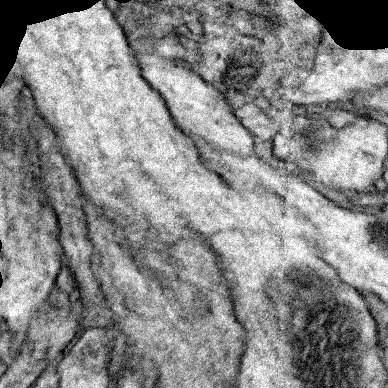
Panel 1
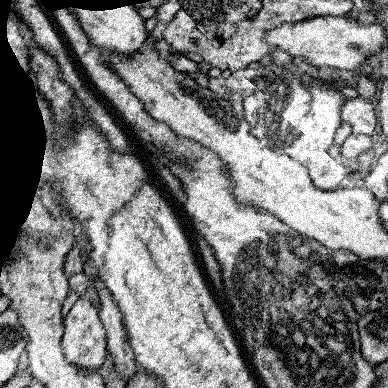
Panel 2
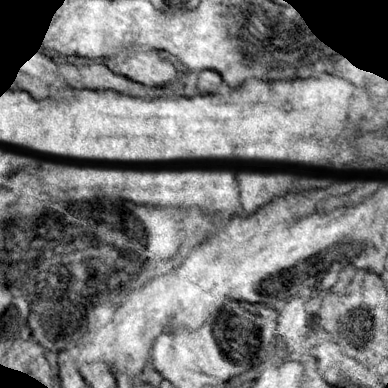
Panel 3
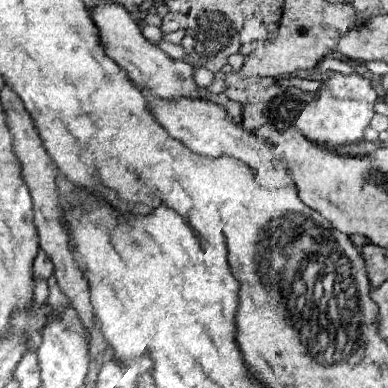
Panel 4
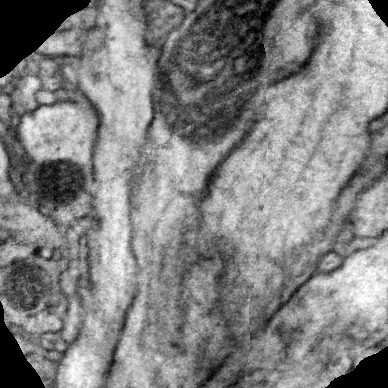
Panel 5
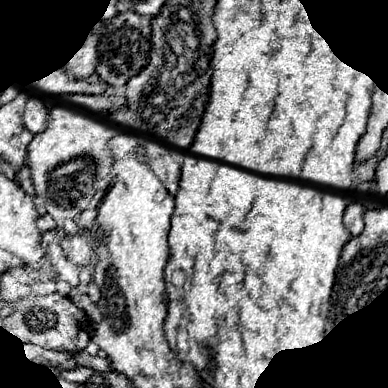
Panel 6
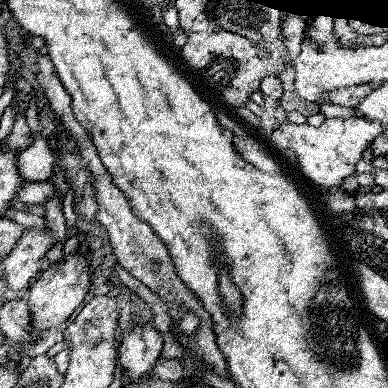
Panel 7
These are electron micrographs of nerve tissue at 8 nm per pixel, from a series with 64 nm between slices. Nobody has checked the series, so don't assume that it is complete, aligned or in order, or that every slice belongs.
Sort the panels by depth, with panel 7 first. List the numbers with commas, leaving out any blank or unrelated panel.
7, 1, 4, 5, 2, 3, 6

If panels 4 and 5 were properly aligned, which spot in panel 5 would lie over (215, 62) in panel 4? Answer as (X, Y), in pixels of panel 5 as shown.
(59, 265)

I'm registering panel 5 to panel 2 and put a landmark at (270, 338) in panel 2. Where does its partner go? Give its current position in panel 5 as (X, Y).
(253, 74)

